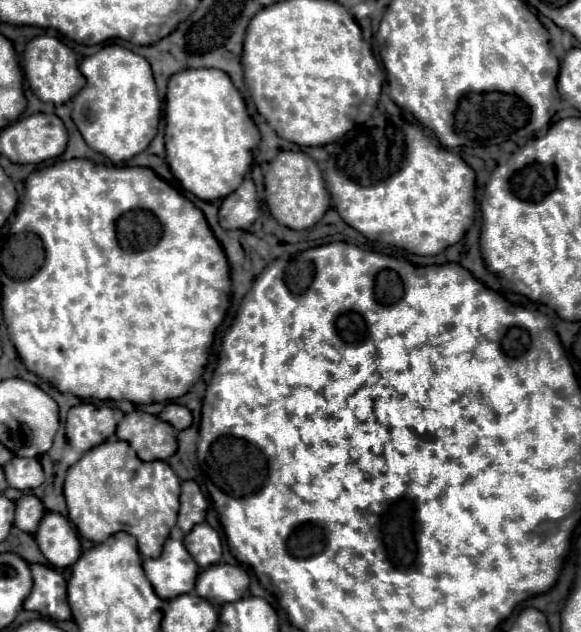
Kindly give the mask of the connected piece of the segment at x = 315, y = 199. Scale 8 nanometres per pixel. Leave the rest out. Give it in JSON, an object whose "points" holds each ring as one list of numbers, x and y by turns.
{"points":[[280,151,274,161,268,163,266,175,266,205,272,217,290,229,308,229,314,227,326,209,330,207,330,193,326,191,326,183,322,171,316,161,304,151]]}

